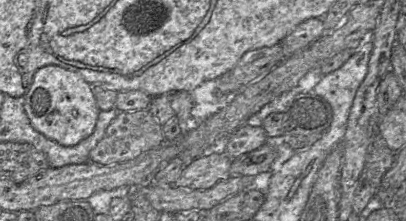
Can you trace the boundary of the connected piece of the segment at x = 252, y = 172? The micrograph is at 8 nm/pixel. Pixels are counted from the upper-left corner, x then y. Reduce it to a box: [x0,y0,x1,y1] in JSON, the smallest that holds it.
[230,144,276,179]

